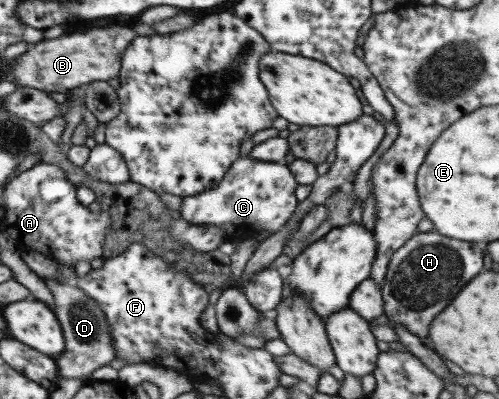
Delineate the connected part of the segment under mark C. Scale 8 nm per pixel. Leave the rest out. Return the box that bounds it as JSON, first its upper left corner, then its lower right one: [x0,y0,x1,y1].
[179,156,298,242]

